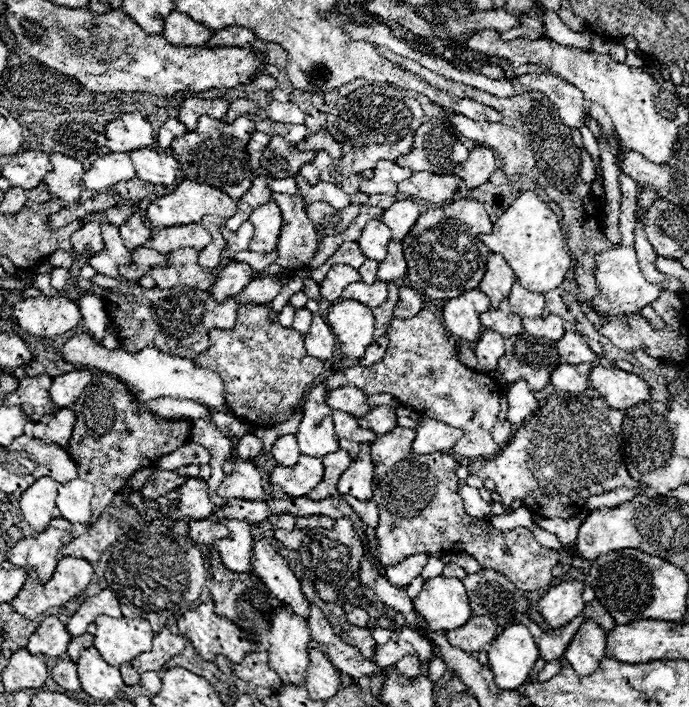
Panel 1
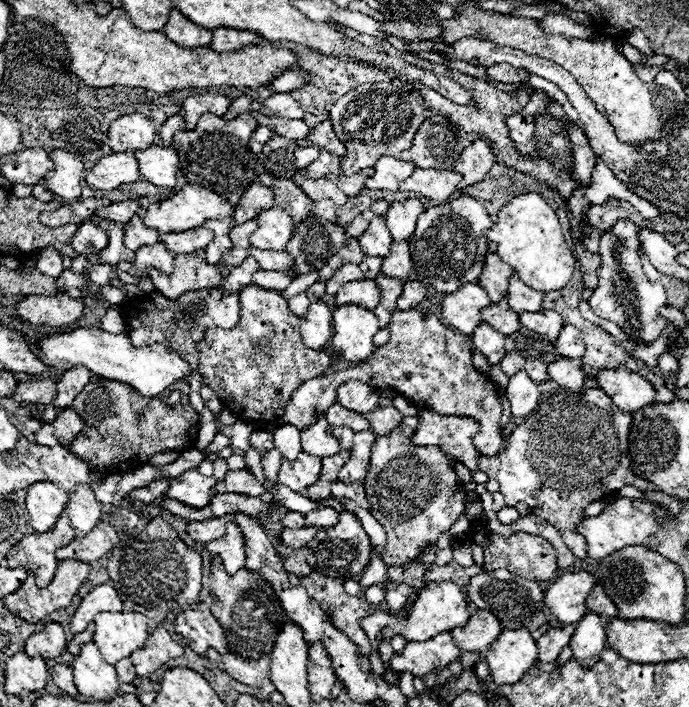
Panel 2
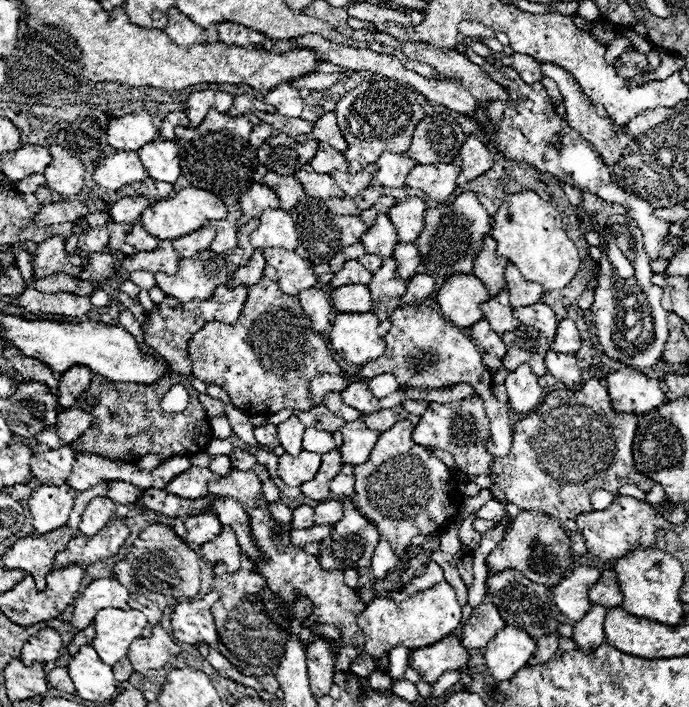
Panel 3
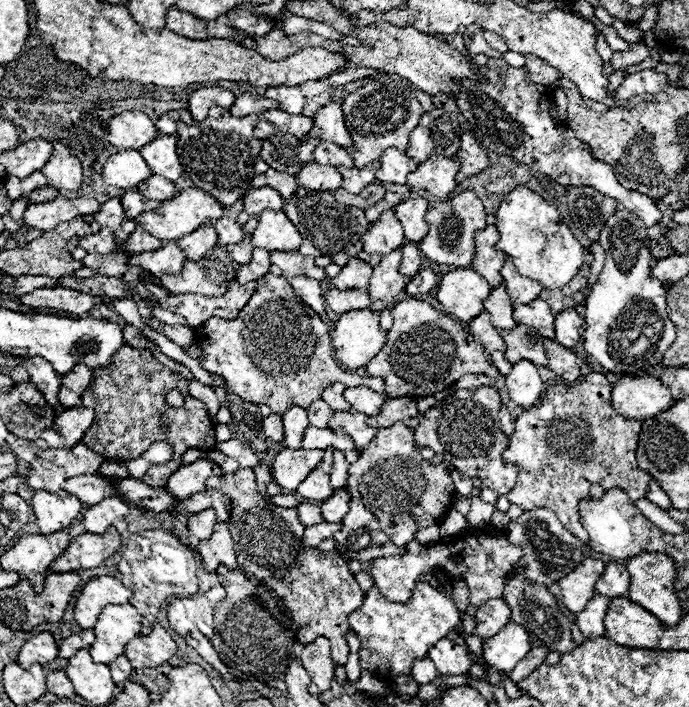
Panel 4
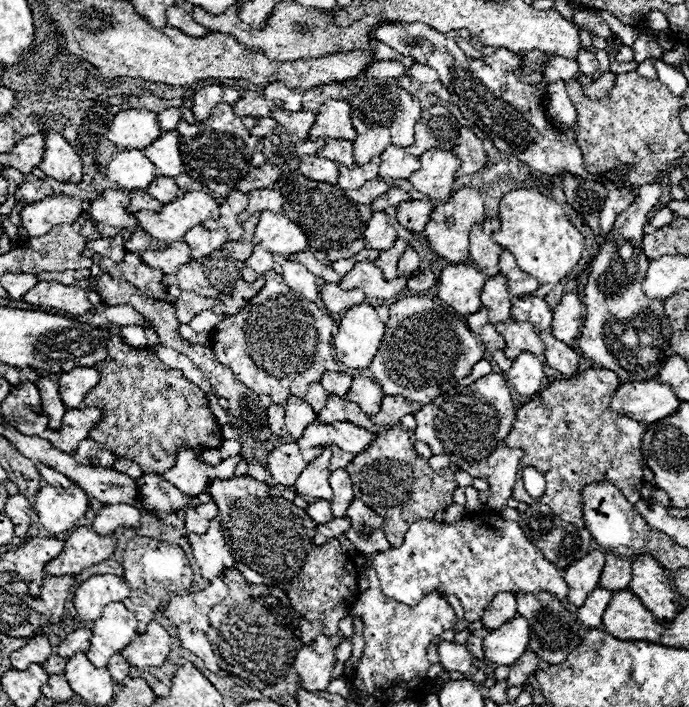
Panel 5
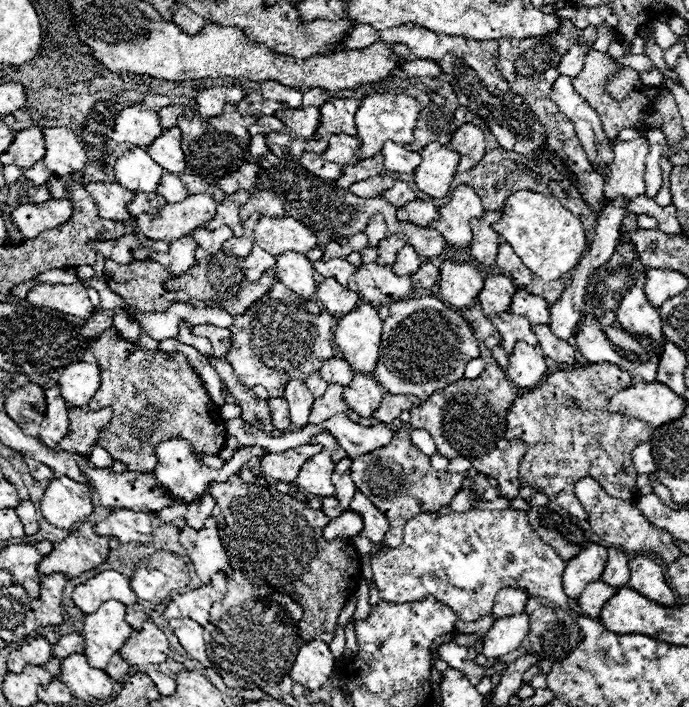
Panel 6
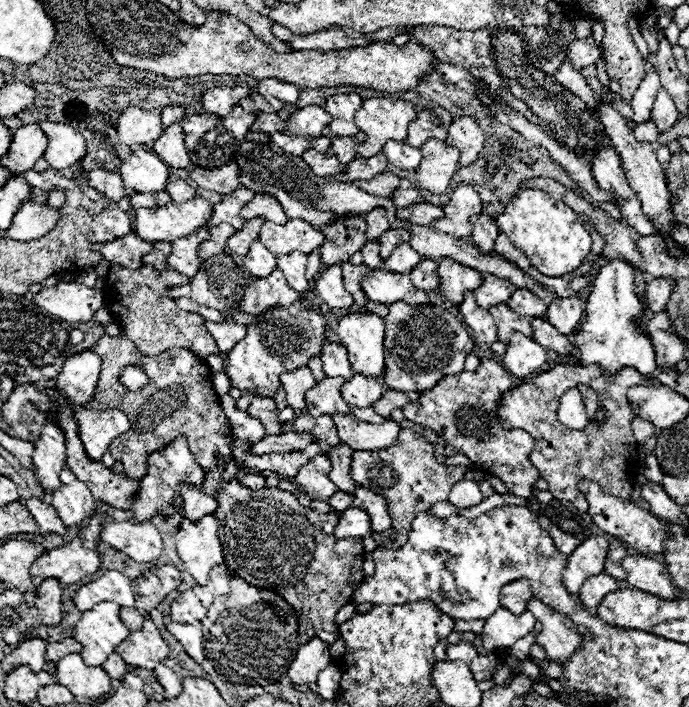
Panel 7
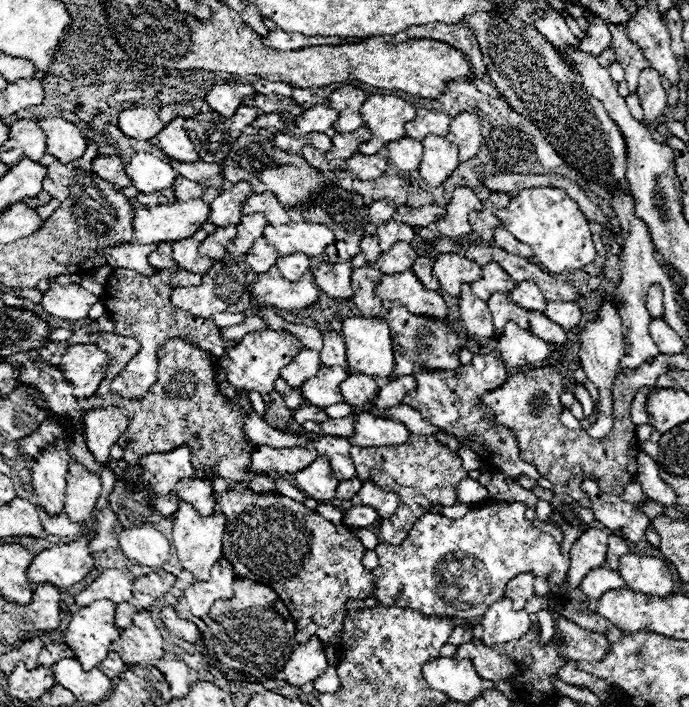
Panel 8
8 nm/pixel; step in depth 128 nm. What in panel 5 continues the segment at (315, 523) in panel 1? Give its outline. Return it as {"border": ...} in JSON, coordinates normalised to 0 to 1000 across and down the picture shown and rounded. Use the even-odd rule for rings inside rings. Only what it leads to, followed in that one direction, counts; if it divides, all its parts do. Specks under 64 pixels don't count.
{"border":[[[499,662],[485,665],[479,670],[479,687],[485,693],[485,702],[479,707],[479,719],[485,733],[499,733],[505,716],[514,707],[514,696],[511,696],[511,679],[505,673],[505,668]]]}

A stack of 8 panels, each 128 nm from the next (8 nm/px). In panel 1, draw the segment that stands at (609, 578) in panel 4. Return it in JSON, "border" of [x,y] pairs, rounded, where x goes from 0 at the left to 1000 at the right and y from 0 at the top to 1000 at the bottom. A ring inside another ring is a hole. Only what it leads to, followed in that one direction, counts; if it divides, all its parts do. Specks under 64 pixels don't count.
{"border":[[[859,849],[859,851],[851,851],[851,860],[848,860],[848,874],[856,874],[856,877],[865,877],[877,891],[888,891],[894,885],[891,874],[882,868],[882,863],[868,851],[868,849]]]}

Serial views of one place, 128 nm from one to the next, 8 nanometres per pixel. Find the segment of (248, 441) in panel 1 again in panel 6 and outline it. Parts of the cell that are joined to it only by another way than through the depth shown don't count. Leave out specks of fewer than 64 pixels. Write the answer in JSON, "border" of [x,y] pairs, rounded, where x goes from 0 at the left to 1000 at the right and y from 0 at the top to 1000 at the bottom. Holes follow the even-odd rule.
{"border":[[[392,563],[392,580],[395,580],[395,591],[398,591],[398,603],[403,608],[415,608],[424,597],[421,597],[421,583],[418,583],[418,571],[412,563]]]}

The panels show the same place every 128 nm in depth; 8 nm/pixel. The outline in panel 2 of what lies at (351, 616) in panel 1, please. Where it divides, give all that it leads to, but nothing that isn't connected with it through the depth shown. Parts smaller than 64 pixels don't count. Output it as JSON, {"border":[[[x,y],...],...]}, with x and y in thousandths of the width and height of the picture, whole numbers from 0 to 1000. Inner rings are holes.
{"border":[[[453,806],[450,815],[438,818],[438,826],[479,871],[482,883],[520,914],[520,925],[534,928],[540,917],[528,891],[522,888],[522,877],[540,866],[540,857],[520,843],[505,843],[493,818],[476,818]]]}

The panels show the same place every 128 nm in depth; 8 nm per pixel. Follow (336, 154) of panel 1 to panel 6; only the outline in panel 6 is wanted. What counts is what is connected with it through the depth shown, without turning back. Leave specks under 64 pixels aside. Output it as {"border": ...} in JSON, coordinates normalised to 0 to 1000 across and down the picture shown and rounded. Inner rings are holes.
{"border":[[[482,139],[464,150],[464,184],[459,195],[476,195],[479,190],[517,190],[514,161],[520,141],[514,139]]]}

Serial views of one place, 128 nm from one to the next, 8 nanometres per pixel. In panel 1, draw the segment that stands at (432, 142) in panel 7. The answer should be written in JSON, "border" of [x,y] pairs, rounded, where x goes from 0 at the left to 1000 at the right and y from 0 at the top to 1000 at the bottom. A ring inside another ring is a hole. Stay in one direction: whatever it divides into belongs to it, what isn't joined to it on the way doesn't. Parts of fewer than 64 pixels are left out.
{"border":[[[601,243],[598,252],[581,257],[578,272],[595,274],[601,280],[612,280],[618,286],[642,289],[659,277],[671,252],[662,249],[636,249],[627,243]]]}

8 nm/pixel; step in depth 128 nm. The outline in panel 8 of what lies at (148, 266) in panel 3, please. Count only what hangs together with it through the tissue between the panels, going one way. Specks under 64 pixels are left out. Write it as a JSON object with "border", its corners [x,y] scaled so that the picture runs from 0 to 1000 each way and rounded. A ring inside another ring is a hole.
{"border":[[[299,314],[284,331],[279,331],[279,337],[270,337],[267,342],[250,342],[250,354],[253,354],[253,368],[258,371],[261,379],[282,385],[282,388],[299,388],[302,379],[313,371],[308,365],[296,365],[287,359],[287,348],[296,337],[302,337],[302,331],[308,331],[308,325],[313,325],[311,317]]]}

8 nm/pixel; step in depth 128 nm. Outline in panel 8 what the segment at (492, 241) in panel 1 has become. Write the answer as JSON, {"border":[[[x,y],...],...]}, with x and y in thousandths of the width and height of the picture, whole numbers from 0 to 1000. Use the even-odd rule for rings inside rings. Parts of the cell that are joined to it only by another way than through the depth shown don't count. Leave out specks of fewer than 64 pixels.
{"border":[[[763,266],[755,269],[734,294],[717,297],[729,320],[746,331],[755,342],[772,348],[775,368],[798,388],[819,388],[839,382],[865,365],[865,351],[859,331],[853,325],[853,311],[842,300],[839,289],[813,266]]]}

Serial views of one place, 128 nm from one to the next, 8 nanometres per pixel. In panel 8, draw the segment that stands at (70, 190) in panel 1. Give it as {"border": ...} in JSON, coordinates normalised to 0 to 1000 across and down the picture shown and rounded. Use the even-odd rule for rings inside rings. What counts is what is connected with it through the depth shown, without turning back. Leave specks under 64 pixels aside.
{"border":[[[67,167],[55,178],[67,190],[70,218],[84,223],[90,232],[116,223],[128,207],[119,184],[93,167]]]}

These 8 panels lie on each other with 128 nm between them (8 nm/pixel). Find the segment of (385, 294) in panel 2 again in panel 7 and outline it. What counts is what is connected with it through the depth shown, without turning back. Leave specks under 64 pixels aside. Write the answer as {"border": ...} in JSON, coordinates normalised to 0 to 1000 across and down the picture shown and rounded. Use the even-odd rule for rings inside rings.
{"border":[[[566,322],[566,325],[560,325],[560,328],[552,331],[552,337],[549,337],[549,342],[552,342],[552,362],[560,368],[578,345],[592,342],[592,339],[595,339],[595,331],[592,331],[589,325],[583,325],[583,322],[575,322],[575,325]]]}

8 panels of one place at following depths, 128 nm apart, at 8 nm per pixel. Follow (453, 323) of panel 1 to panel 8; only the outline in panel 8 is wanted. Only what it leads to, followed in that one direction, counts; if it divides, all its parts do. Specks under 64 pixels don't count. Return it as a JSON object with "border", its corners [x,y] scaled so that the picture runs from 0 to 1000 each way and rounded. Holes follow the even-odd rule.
{"border":[[[636,359],[630,365],[627,385],[639,396],[642,410],[647,410],[653,419],[665,419],[668,405],[673,399],[682,402],[691,393],[697,393],[697,376],[688,368],[673,365],[668,359]]]}

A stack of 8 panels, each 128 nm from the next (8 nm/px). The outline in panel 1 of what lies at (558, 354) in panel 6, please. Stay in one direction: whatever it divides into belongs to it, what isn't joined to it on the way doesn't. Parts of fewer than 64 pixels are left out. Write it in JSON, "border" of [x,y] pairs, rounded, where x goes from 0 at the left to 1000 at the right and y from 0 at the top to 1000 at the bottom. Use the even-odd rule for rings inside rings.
{"border":[[[813,515],[798,532],[798,543],[813,554],[842,554],[845,557],[848,552],[853,552],[853,535],[842,529],[836,518],[830,515]]]}

